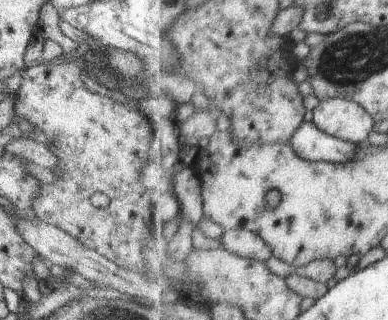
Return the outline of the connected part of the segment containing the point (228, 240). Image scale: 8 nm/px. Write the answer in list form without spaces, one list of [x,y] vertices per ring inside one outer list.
[[[225,229],[220,241],[230,252],[245,259],[266,262],[274,255],[272,247],[258,233],[250,229]]]

